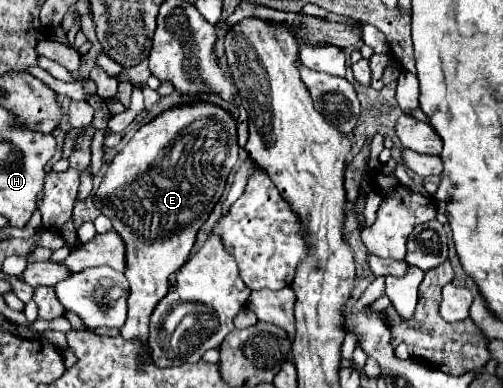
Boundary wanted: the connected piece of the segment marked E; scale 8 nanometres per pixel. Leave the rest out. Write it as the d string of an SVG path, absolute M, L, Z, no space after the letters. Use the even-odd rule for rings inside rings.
M206 103L174 107L134 133L110 161L92 197L94 205L110 217L114 231L126 243L128 267L124 275L130 283L130 297L128 319L120 335L142 343L140 361L144 365L152 361L148 345L150 315L168 293L168 277L188 261L198 229L222 197L228 173L238 161L238 149L236 121L228 111ZM174 145L182 145L184 153L178 153L178 161L172 161L172 167L164 167L172 157ZM154 163L162 167L152 167Z

